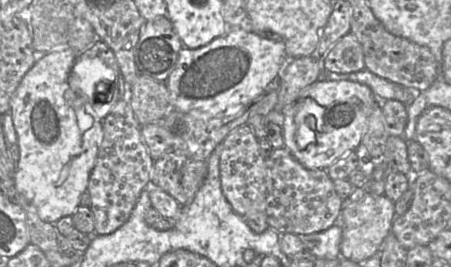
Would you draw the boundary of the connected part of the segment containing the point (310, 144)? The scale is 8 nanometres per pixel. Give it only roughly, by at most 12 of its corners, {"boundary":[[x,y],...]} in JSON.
{"boundary":[[320,79],[283,110],[284,146],[327,169],[361,143],[376,104]]}

